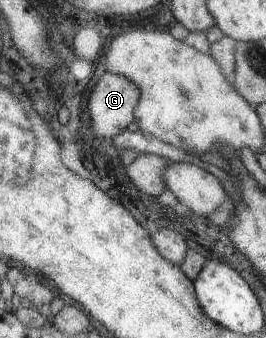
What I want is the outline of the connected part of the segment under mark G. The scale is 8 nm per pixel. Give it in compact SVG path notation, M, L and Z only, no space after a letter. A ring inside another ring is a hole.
M106 71L90 93L88 111L98 137L115 138L135 121L141 89L129 77Z

